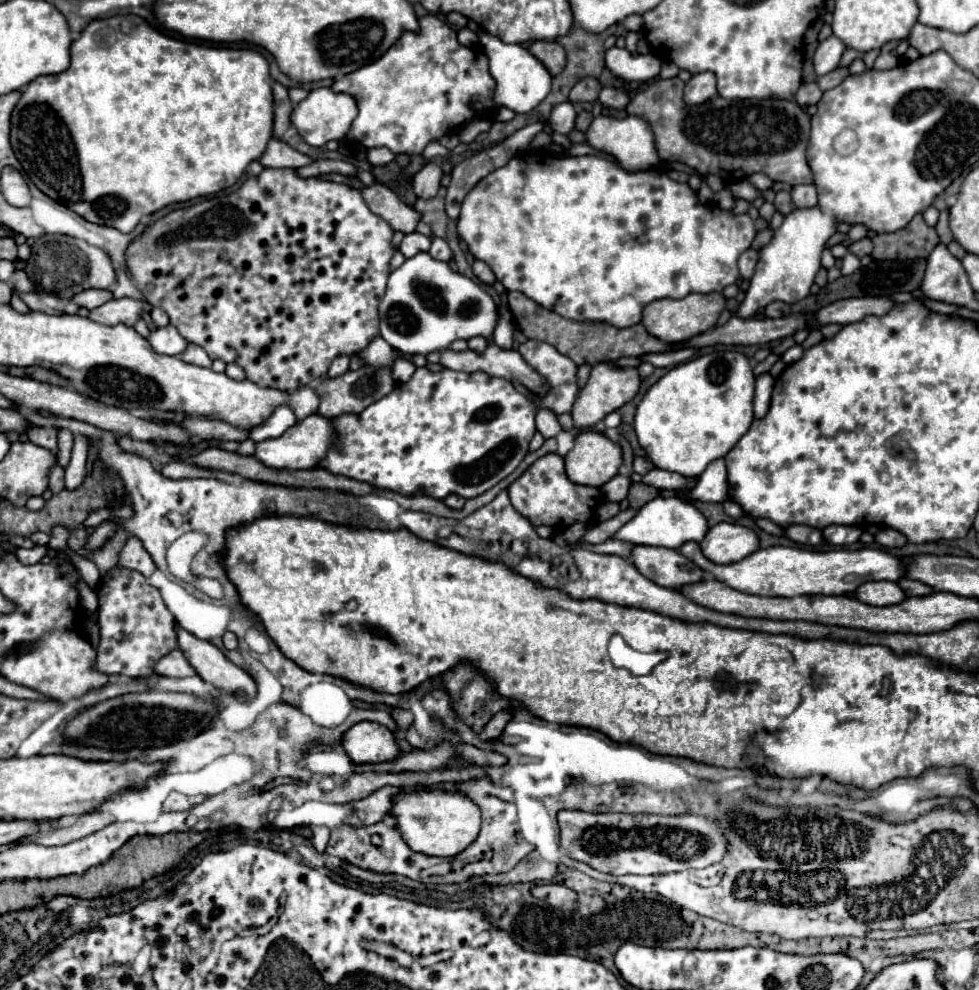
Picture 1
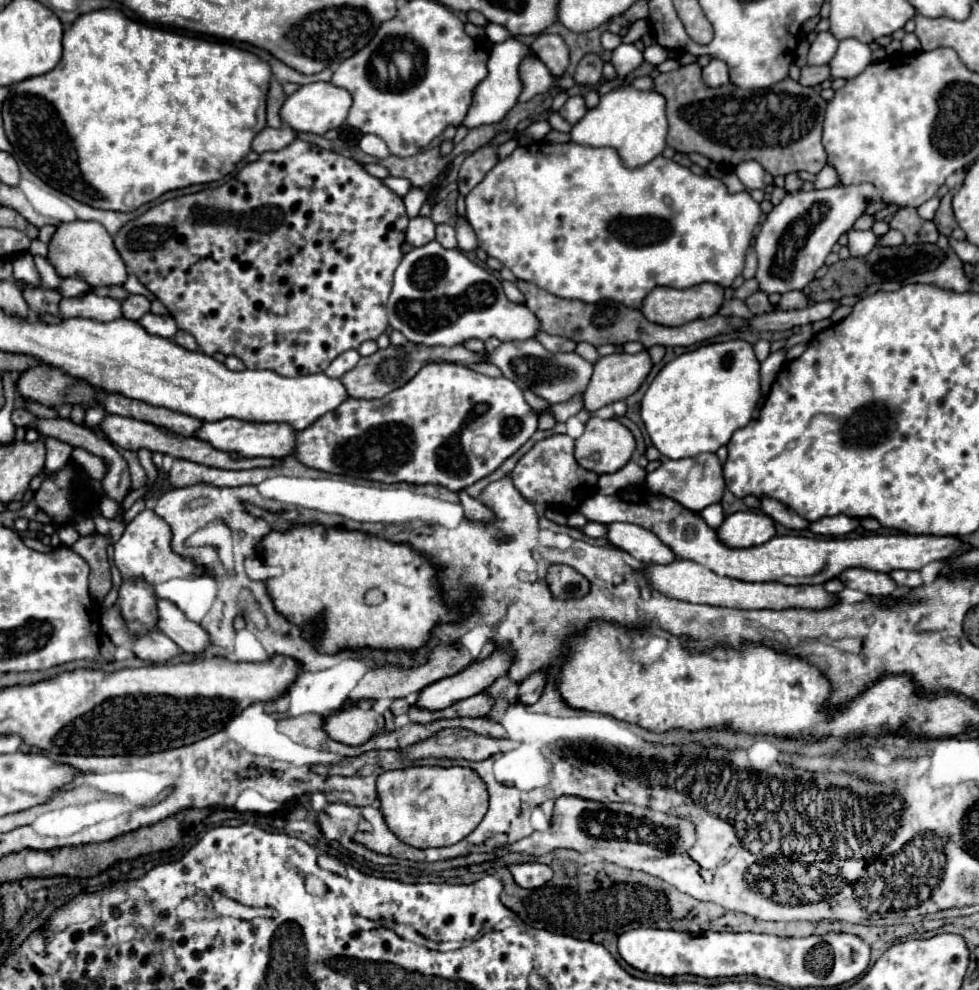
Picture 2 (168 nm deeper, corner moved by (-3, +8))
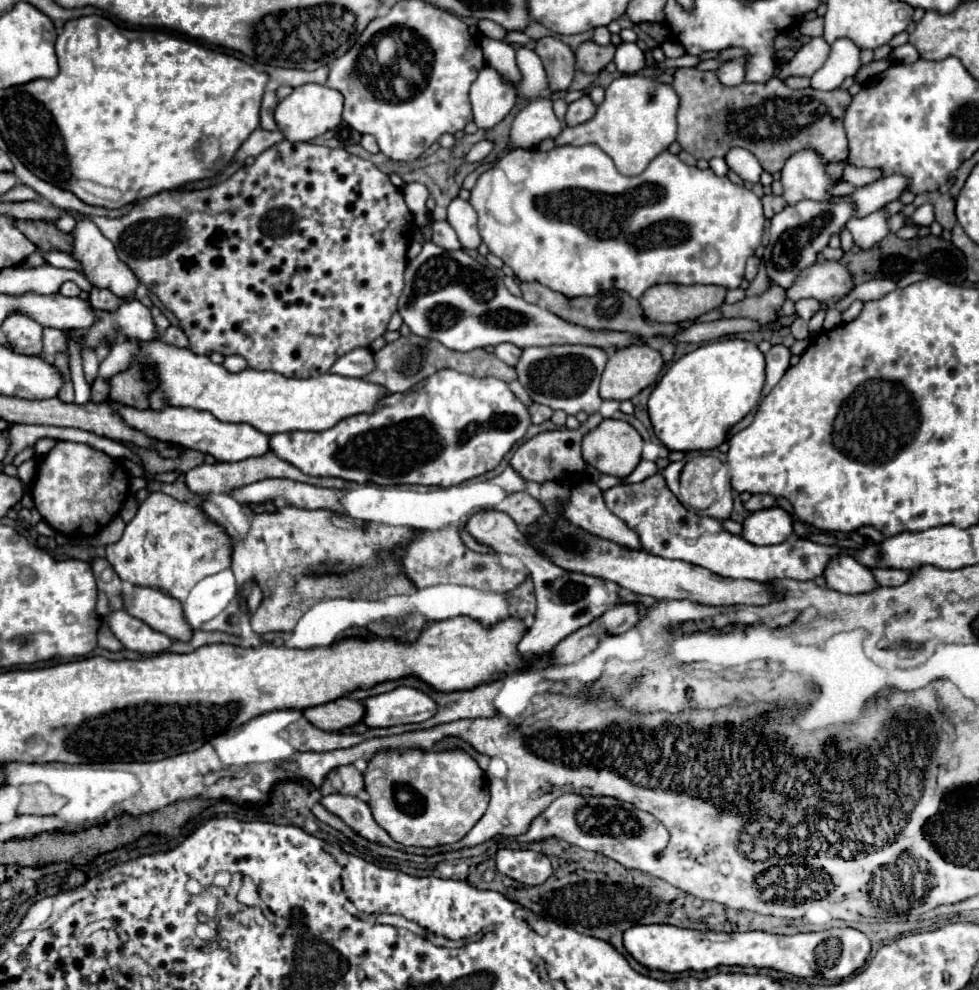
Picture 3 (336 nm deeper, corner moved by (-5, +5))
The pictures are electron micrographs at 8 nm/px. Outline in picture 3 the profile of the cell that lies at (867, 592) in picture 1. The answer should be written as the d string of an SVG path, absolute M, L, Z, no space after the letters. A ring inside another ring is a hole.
M838 553L836 557L832 557L824 569L824 579L826 585L834 591L840 593L868 593L872 589L876 589L876 581L874 575L868 567L860 565L852 555L848 553Z

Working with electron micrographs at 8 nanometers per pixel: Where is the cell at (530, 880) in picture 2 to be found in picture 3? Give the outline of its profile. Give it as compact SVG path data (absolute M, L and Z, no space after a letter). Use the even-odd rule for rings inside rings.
M498 849L496 867L524 885L540 885L552 875L548 857L530 849Z

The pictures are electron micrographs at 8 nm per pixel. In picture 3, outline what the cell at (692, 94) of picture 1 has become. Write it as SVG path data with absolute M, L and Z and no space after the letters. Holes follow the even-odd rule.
M728 61L716 71L716 75L724 85L740 85L744 81L744 73L746 73L746 65L740 61Z

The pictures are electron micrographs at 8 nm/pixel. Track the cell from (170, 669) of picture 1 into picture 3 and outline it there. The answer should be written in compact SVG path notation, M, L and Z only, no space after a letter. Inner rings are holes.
M124 609L110 613L106 617L106 623L126 649L132 649L132 651L138 651L144 655L168 651L168 647L172 643L172 639L168 635L150 629L144 621L134 619Z

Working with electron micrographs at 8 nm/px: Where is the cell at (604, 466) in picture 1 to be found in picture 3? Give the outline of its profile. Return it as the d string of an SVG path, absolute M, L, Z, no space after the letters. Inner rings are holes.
M604 419L596 429L588 431L582 441L582 457L586 463L596 467L600 473L614 477L628 477L642 459L642 437L640 433L626 421Z

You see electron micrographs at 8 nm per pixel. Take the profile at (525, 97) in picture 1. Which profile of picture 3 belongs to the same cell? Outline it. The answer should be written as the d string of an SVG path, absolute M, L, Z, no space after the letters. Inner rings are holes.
M484 67L478 79L472 83L470 101L474 111L474 123L480 129L492 129L514 107L516 91L512 89L512 85L504 83L494 69Z

